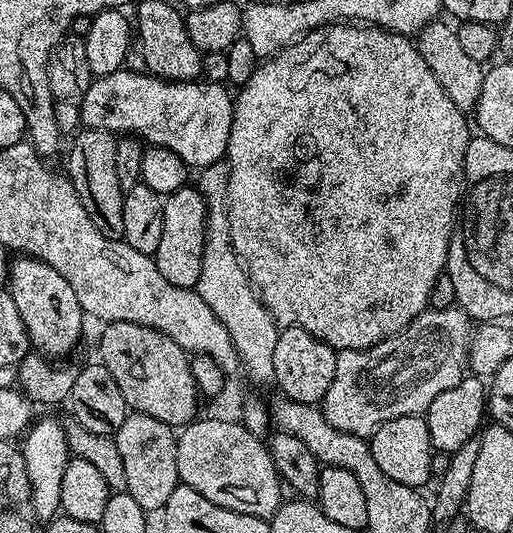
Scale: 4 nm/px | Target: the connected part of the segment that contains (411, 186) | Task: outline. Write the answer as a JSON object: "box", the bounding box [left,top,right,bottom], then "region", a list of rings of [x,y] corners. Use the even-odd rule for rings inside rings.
{"box":[224,22,472,351],"region":[[[332,22],[329,26],[321,26],[315,30],[310,30],[303,34],[297,42],[291,46],[286,46],[272,58],[267,58],[252,72],[252,76],[237,91],[234,98],[234,115],[232,116],[232,132],[228,136],[228,148],[224,159],[230,167],[228,176],[228,228],[232,232],[232,248],[238,253],[238,259],[246,267],[246,275],[250,277],[250,282],[258,291],[258,296],[268,308],[268,312],[273,316],[279,327],[285,328],[295,326],[304,328],[314,338],[318,338],[324,344],[328,344],[334,351],[340,350],[367,350],[370,346],[380,344],[386,338],[396,336],[401,330],[406,330],[416,316],[420,316],[430,306],[430,293],[432,284],[443,274],[448,260],[448,248],[450,247],[450,237],[454,235],[456,225],[456,215],[460,210],[460,203],[464,193],[464,175],[462,165],[464,164],[464,152],[468,148],[472,131],[466,127],[467,115],[452,100],[448,100],[448,92],[440,88],[440,83],[436,76],[432,76],[432,68],[424,64],[424,56],[418,51],[417,45],[405,34],[395,34],[393,30],[384,30],[380,26],[369,24],[351,24],[348,22]]]}

